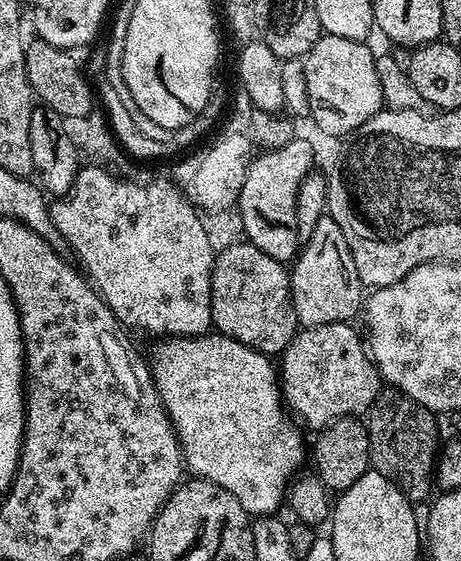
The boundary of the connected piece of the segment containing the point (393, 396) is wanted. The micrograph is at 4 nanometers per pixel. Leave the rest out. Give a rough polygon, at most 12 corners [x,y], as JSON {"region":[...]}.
{"region":[[395,389],[366,412],[371,470],[434,491],[437,416]]}

